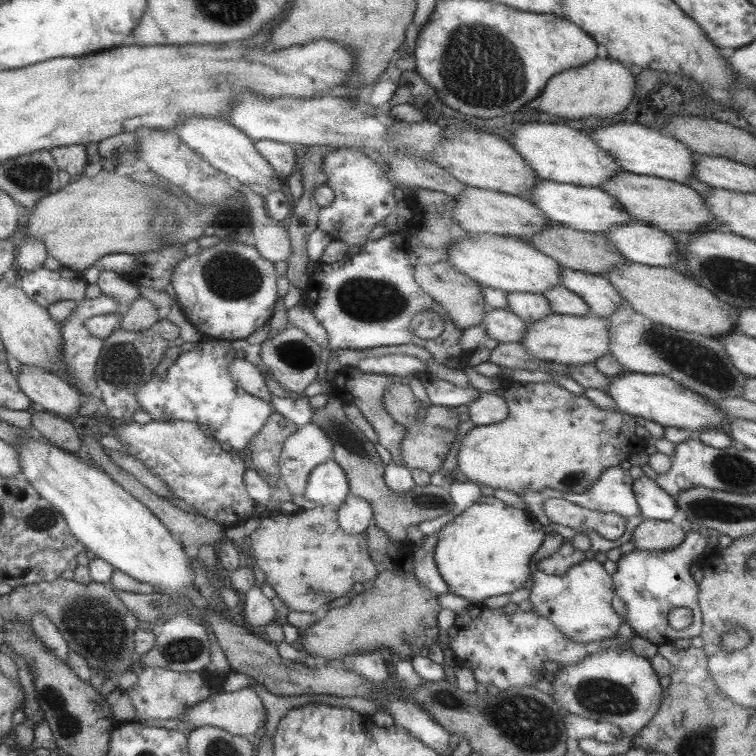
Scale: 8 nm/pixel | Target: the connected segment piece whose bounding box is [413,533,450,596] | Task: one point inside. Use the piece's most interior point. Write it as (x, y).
(425, 569)

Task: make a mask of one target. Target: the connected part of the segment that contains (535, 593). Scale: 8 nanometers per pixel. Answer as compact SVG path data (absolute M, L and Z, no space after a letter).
M548 533L545 536L544 543L534 555L530 561L531 578L534 580L534 585L531 589L530 602L534 611L538 615L548 618L564 636L570 638L572 642L598 642L606 640L606 638L613 638L616 636L616 631L620 629L623 620L616 610L612 607L612 598L616 597L615 586L613 583L612 575L606 573L603 562L599 562L595 559L584 559L578 564L574 564L566 574L546 574L542 570L538 570L538 563L544 558L550 557L550 555L556 553L560 547L565 544L566 540L556 533Z

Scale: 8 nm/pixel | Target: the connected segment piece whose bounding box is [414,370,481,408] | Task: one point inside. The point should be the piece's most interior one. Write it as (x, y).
(443, 393)

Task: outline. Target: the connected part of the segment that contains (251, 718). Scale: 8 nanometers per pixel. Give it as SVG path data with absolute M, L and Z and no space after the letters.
M249 686L232 693L226 691L214 693L206 700L198 702L196 706L192 706L190 710L186 710L178 718L184 723L194 726L194 728L210 725L226 729L228 732L238 736L251 738L266 724L266 708L256 690Z

